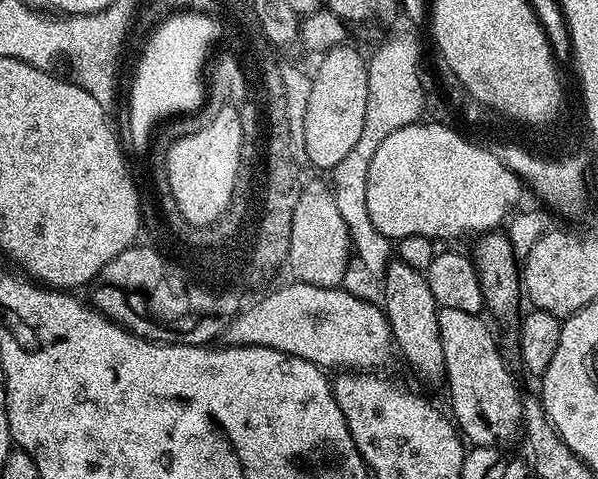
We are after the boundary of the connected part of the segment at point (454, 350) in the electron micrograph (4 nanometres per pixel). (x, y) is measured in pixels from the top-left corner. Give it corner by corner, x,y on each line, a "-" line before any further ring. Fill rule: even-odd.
451,307
438,309
443,343
445,382
449,384
451,414
458,431
474,446
507,450
523,438
522,399
517,382
505,366
490,328
480,315

